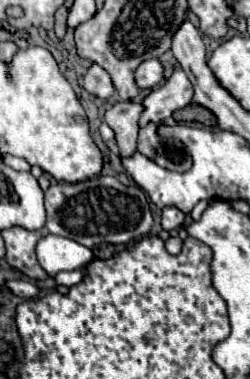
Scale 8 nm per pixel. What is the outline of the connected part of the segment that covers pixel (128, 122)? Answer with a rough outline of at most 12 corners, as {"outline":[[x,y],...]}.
{"outline":[[117,102],[105,112],[121,156],[137,148],[141,102]]}

